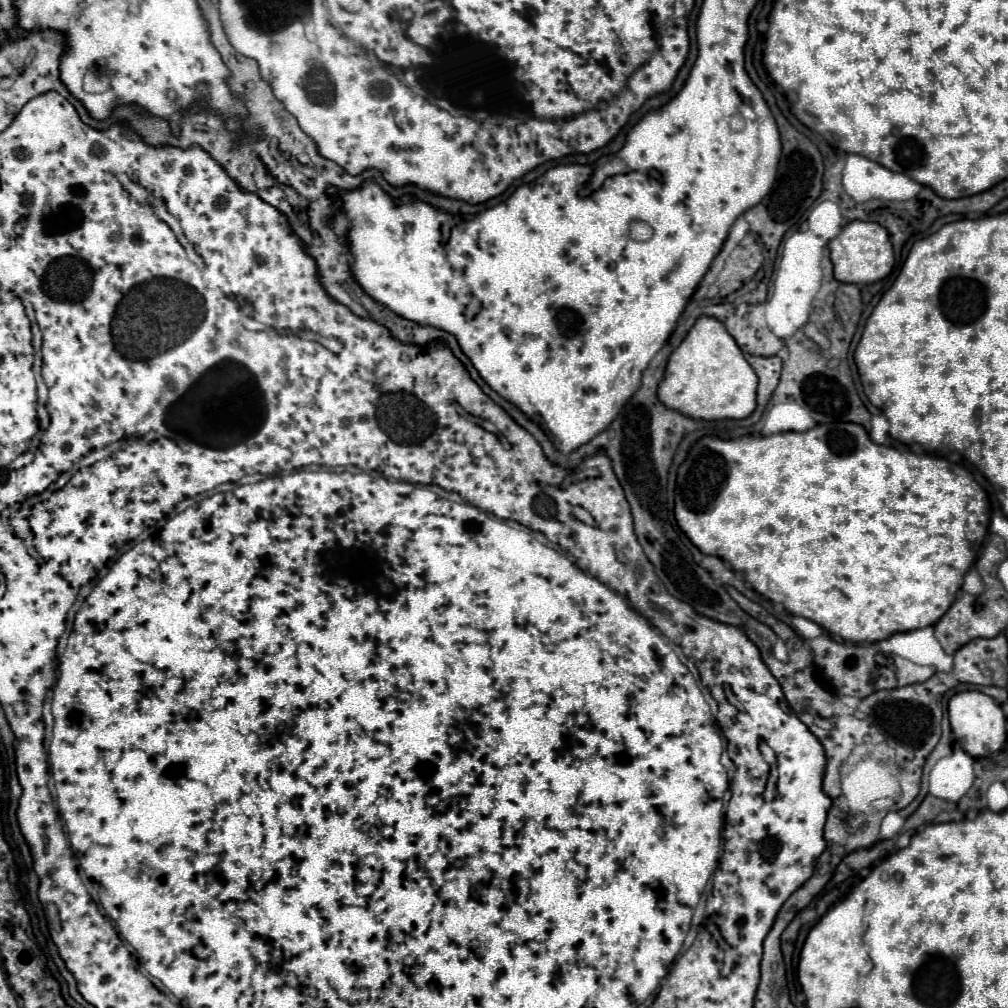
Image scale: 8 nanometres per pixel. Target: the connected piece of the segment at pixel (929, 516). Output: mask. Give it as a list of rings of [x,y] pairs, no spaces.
[[[824,423],[808,431],[796,433],[774,433],[768,437],[700,437],[688,451],[686,459],[678,467],[674,517],[682,533],[696,545],[704,555],[716,555],[732,565],[734,571],[742,573],[752,587],[774,603],[782,603],[792,615],[800,615],[816,621],[830,635],[838,635],[844,641],[882,641],[894,633],[912,631],[934,625],[952,605],[956,593],[962,587],[966,571],[976,561],[978,549],[984,543],[990,525],[990,507],[984,489],[974,481],[972,473],[932,455],[916,455],[912,451],[898,451],[894,447],[876,445],[866,429],[858,423]]]

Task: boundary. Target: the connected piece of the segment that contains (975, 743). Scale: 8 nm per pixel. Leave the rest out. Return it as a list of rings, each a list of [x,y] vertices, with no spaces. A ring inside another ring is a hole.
[[[962,691],[952,695],[948,701],[948,715],[950,715],[950,725],[956,741],[964,743],[964,751],[970,753],[972,757],[992,755],[1006,741],[1006,717],[1000,705],[992,697],[980,691]]]

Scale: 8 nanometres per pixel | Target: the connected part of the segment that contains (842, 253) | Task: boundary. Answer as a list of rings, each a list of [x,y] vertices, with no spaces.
[[[872,221],[848,223],[836,239],[830,243],[830,259],[834,265],[834,277],[842,283],[876,283],[890,275],[894,267],[894,251],[888,239],[888,231]]]

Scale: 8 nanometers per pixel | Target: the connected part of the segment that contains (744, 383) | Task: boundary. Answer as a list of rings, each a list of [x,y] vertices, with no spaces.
[[[700,315],[680,347],[670,355],[664,379],[658,385],[658,399],[668,409],[678,409],[688,417],[744,419],[756,409],[756,387],[758,377],[724,323]]]

